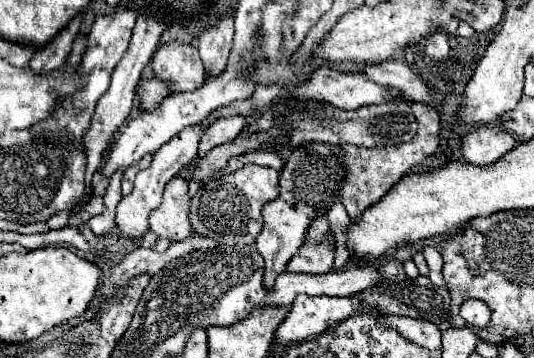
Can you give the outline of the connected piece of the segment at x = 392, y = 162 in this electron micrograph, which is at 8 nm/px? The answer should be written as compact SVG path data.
M418 102L412 104L412 110L418 120L418 132L410 142L398 146L376 148L362 148L362 146L350 146L350 144L344 146L344 152L346 152L344 160L348 164L348 178L342 188L342 204L346 206L346 212L352 220L358 220L366 208L380 202L380 198L396 182L400 182L404 176L408 176L414 166L422 164L438 148L438 132L440 132L438 112L432 110L430 106L418 104Z

